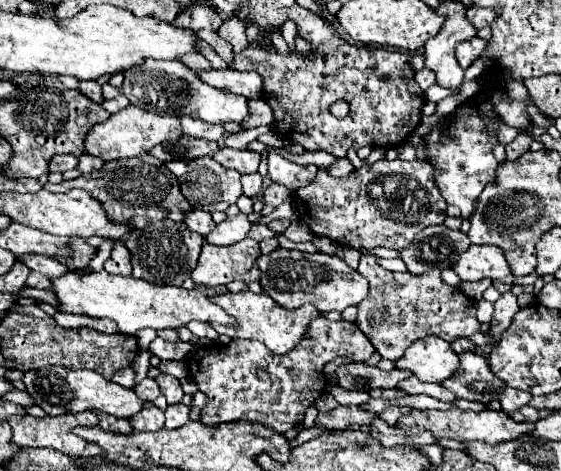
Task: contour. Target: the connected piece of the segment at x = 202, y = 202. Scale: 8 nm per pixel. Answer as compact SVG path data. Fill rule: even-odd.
M208 156L190 160L186 174L180 176L178 182L192 208L202 208L206 212L224 212L242 194L240 174Z

